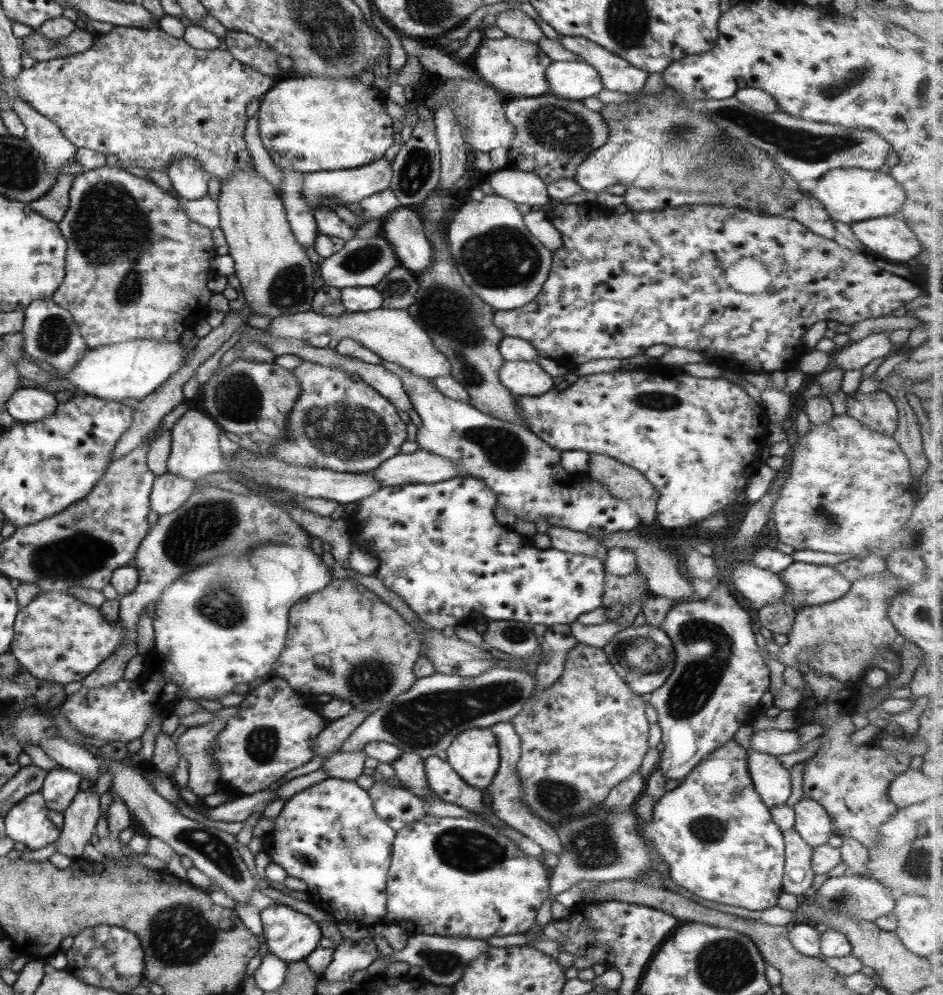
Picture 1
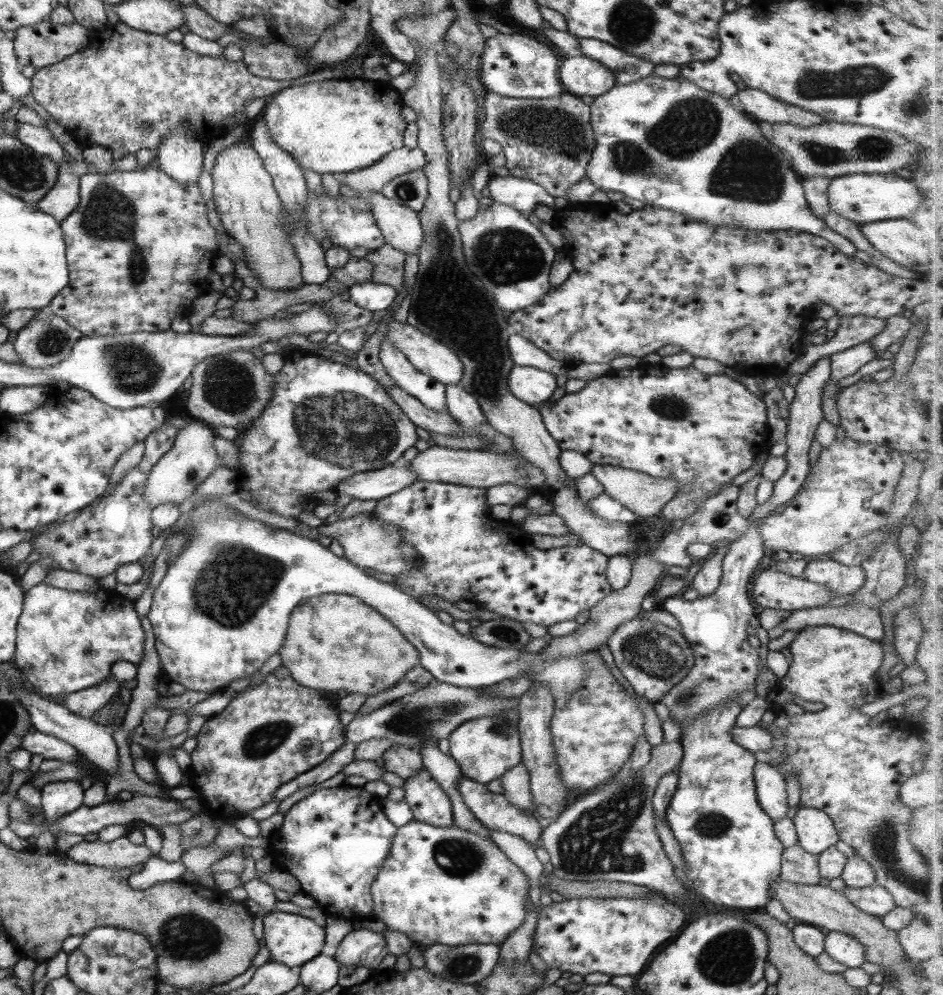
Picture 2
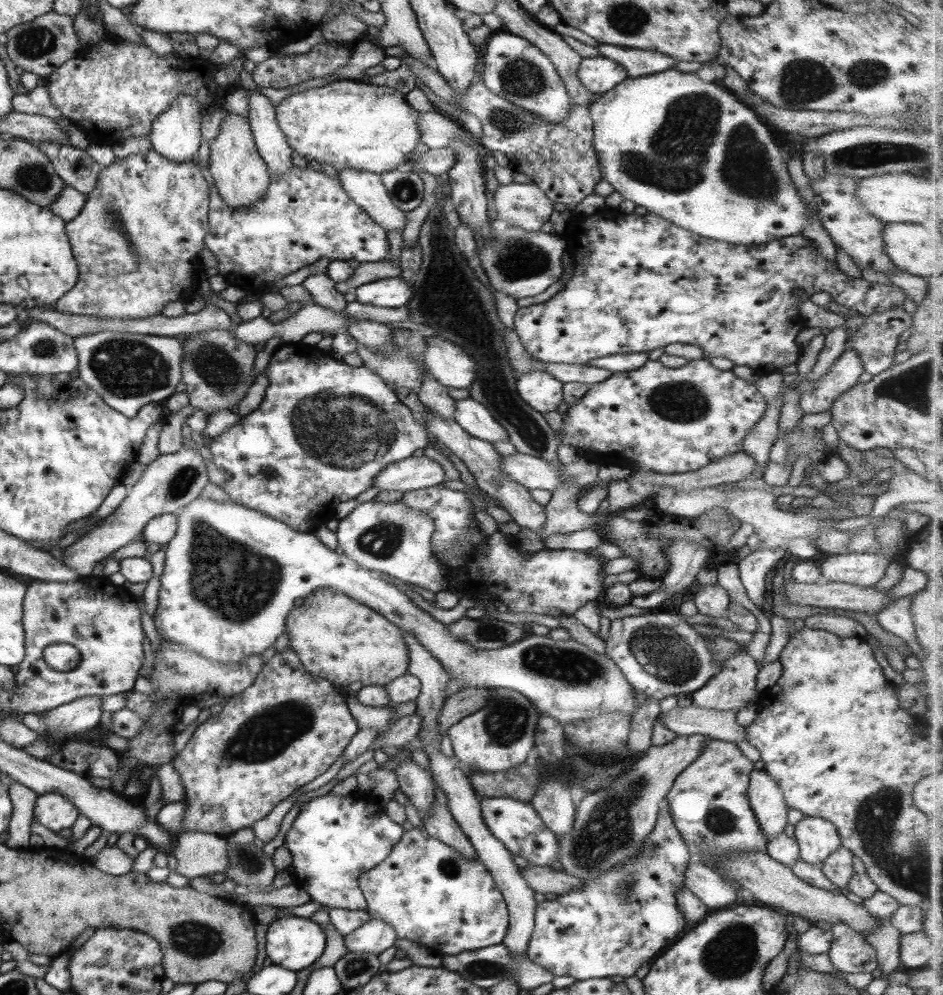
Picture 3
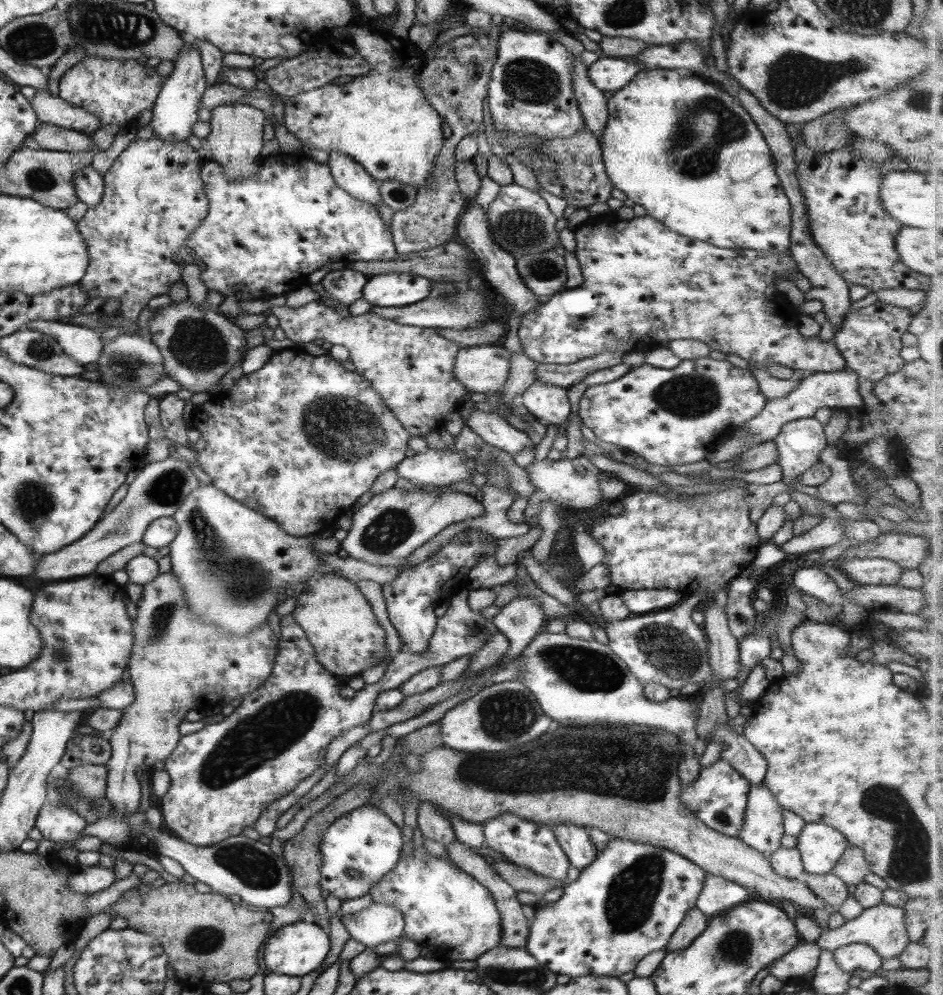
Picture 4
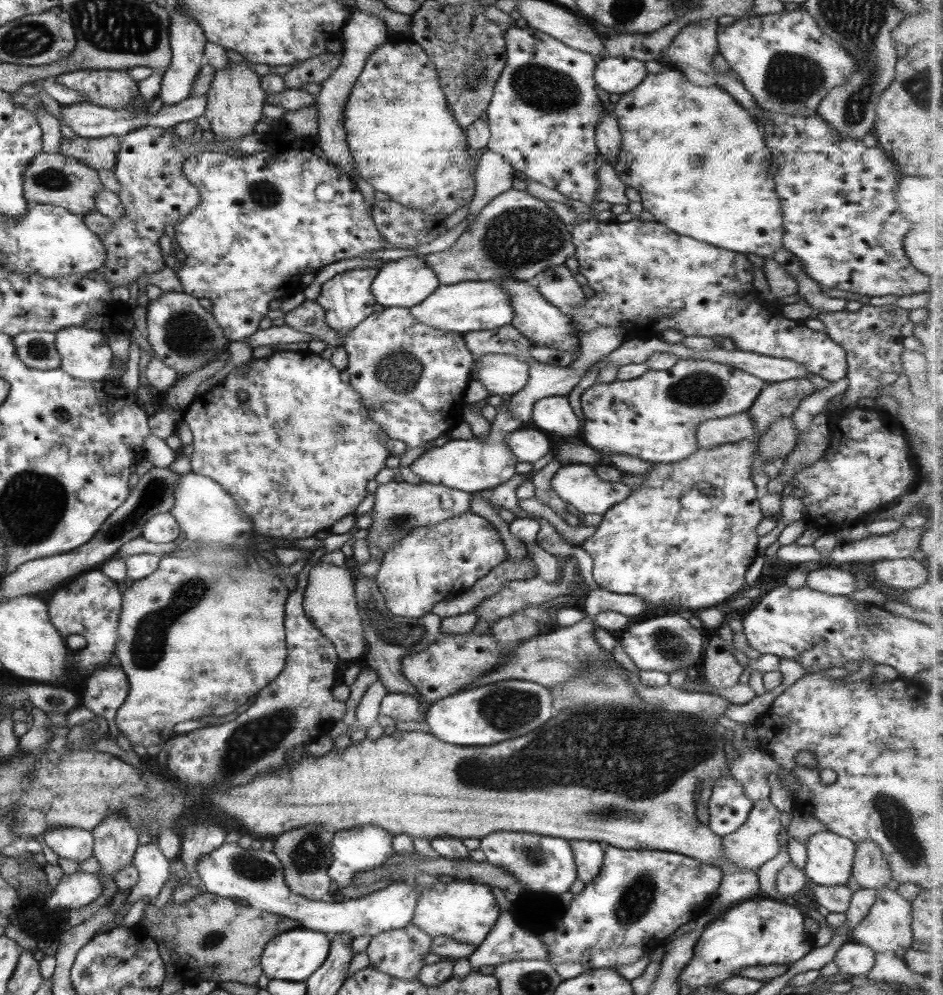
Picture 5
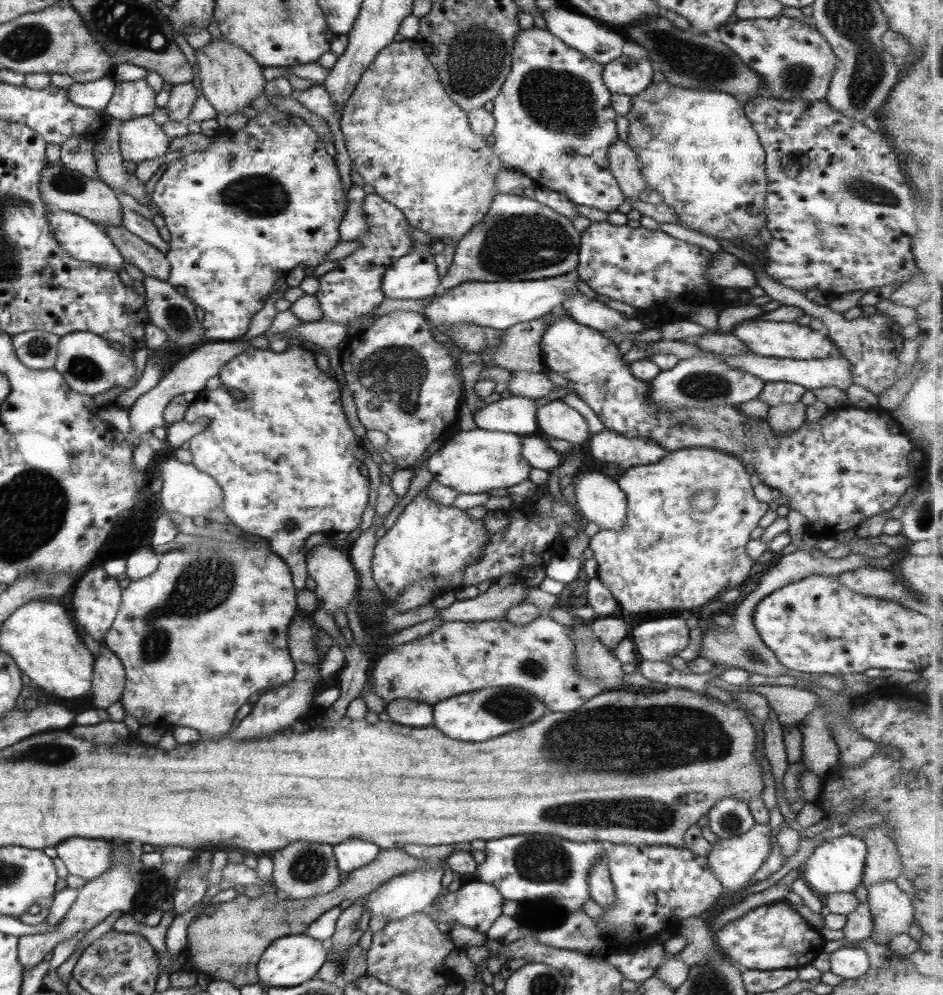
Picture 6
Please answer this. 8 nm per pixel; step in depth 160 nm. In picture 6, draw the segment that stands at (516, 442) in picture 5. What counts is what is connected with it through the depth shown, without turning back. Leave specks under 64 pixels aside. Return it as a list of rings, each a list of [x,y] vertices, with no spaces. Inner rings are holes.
[[[538,433],[521,437],[521,457],[530,468],[539,468],[550,473],[560,466],[561,456],[547,447]]]

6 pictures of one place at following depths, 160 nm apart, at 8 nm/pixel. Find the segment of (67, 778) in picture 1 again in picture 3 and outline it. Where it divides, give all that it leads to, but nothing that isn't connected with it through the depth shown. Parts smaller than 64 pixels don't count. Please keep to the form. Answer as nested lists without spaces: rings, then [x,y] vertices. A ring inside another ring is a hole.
[[[43,794],[35,800],[32,820],[51,832],[59,832],[71,828],[77,816],[76,808],[67,798],[60,794]]]

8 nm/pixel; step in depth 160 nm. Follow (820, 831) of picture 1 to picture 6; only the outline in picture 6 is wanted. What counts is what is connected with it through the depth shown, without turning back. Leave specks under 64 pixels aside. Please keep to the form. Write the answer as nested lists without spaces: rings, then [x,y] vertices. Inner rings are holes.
[[[849,834],[837,836],[821,842],[811,856],[804,862],[803,880],[807,882],[813,890],[817,890],[823,895],[833,893],[851,893],[862,882],[863,864],[865,858],[865,843],[859,838]]]

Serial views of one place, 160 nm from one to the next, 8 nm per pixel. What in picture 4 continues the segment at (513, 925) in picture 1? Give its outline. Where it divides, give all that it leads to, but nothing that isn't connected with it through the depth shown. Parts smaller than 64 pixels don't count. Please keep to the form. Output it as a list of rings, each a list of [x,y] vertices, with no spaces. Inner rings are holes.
[[[411,852],[409,856],[399,856],[393,870],[385,873],[378,881],[375,881],[368,890],[372,902],[390,904],[398,910],[403,917],[403,936],[419,945],[435,946],[436,957],[439,960],[475,960],[485,951],[495,948],[501,939],[499,930],[500,912],[495,906],[491,893],[481,886],[474,878],[471,878],[460,869],[449,866],[447,862],[433,856],[433,854],[421,854]]]

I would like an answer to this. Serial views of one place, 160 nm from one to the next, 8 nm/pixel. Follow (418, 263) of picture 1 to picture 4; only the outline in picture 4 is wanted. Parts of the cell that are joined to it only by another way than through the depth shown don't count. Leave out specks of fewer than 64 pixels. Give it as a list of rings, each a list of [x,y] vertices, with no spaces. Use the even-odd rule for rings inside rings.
[[[329,152],[326,165],[335,184],[353,198],[361,200],[377,208],[381,202],[379,182],[371,178],[361,165],[353,162],[346,154]]]

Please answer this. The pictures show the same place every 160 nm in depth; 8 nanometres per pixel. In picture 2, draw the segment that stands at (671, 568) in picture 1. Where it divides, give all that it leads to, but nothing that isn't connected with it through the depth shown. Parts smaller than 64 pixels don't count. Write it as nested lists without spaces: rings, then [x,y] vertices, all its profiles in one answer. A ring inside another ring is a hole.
[[[409,39],[409,42],[417,72],[413,85],[400,94],[400,99],[402,106],[416,114],[417,144],[426,160],[422,169],[428,182],[428,195],[418,212],[423,238],[416,254],[418,271],[409,302],[407,323],[422,334],[436,339],[459,358],[463,370],[458,385],[475,398],[489,426],[511,440],[513,450],[521,458],[541,469],[543,488],[548,491],[552,503],[551,512],[564,520],[569,532],[577,536],[583,545],[606,557],[625,555],[631,559],[641,552],[643,545],[632,525],[607,522],[586,508],[578,497],[574,479],[569,478],[559,466],[561,450],[545,430],[538,409],[521,402],[509,392],[507,380],[513,364],[507,340],[512,330],[507,325],[506,313],[495,305],[492,294],[485,291],[477,278],[467,270],[457,230],[459,220],[455,216],[454,203],[449,200],[450,170],[448,150],[442,137],[441,110],[445,85],[442,84],[440,65],[435,62],[437,50],[424,50],[415,41]]]

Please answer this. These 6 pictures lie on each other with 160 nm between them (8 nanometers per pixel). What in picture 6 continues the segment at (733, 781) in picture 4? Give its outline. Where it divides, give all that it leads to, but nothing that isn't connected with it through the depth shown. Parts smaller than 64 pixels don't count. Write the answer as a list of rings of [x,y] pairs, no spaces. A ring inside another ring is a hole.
[[[723,798],[711,806],[707,816],[707,827],[721,840],[737,838],[754,826],[748,804],[733,798]]]

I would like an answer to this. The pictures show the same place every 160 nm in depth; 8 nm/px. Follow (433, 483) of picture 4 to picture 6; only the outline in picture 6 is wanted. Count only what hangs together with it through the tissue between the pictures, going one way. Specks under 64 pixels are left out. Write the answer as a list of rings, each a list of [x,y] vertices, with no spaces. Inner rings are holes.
[[[494,430],[457,431],[426,461],[433,481],[461,494],[481,494],[495,488],[515,486],[528,479],[530,466],[521,457],[520,435]]]

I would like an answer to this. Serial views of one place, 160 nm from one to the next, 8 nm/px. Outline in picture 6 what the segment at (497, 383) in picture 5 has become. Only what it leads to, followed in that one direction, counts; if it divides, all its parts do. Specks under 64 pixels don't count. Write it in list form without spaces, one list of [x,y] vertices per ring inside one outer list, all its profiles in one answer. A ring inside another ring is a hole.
[[[510,372],[510,374],[511,378],[509,378],[507,386],[505,386],[505,390],[509,392],[509,395],[537,399],[559,389],[543,373]]]

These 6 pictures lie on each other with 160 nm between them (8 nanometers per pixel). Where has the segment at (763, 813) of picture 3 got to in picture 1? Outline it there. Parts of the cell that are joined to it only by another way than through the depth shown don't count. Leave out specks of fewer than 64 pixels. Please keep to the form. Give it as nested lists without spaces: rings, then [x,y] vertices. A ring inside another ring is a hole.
[[[747,752],[747,770],[753,789],[767,809],[781,806],[789,798],[789,770],[785,769],[776,756],[762,752]]]

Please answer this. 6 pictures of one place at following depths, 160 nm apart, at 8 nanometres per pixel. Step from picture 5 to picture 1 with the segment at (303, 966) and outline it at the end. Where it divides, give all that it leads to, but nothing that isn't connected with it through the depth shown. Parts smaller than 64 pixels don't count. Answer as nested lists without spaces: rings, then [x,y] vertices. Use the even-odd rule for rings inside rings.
[[[287,905],[267,906],[259,916],[268,951],[286,963],[304,960],[322,938],[317,923]]]

